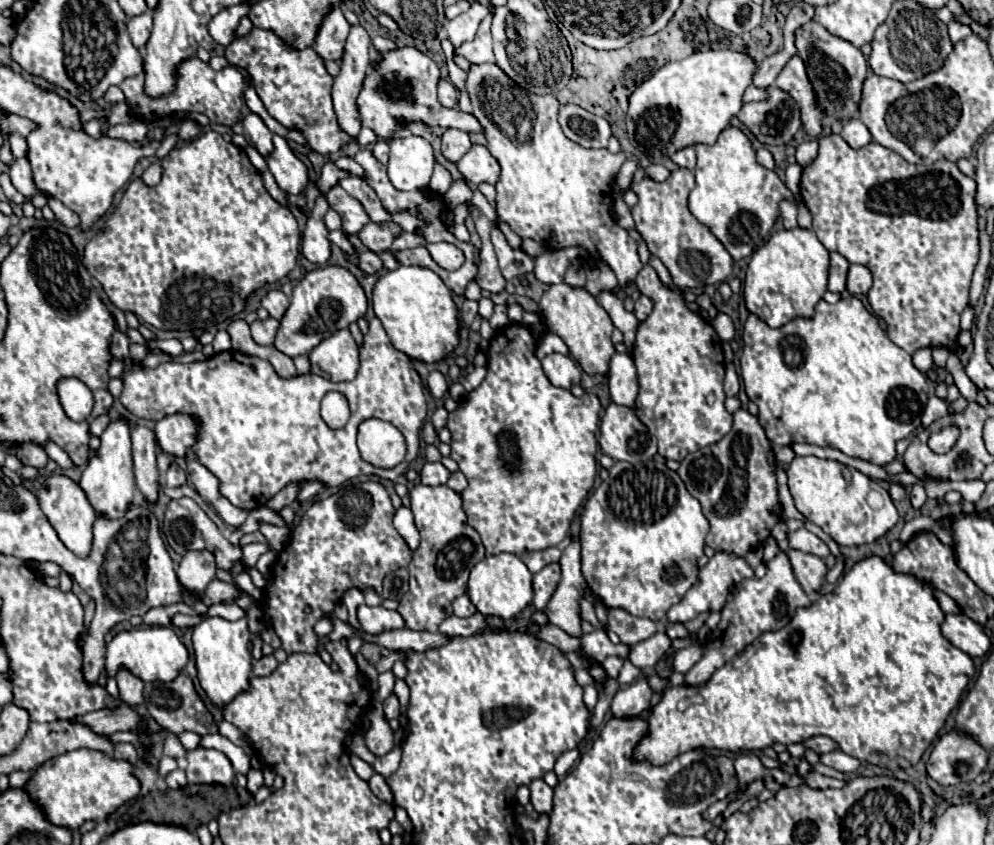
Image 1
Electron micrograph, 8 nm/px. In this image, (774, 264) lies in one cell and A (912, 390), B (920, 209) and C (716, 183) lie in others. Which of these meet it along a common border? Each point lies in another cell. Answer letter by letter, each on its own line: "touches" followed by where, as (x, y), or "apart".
A: touches (788, 321)
B: touches (819, 240)
C: touches (763, 242)

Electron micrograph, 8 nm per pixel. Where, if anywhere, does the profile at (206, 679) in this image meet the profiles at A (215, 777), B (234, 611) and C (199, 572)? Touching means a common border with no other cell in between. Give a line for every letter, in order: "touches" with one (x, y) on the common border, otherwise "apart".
A: apart
B: touches (225, 618)
C: apart

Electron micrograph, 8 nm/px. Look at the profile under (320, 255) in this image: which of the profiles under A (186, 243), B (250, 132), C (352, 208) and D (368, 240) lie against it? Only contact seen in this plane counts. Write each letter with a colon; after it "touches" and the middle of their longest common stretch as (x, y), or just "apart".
A: touches (300, 244)
B: apart
C: touches (327, 200)
D: apart

